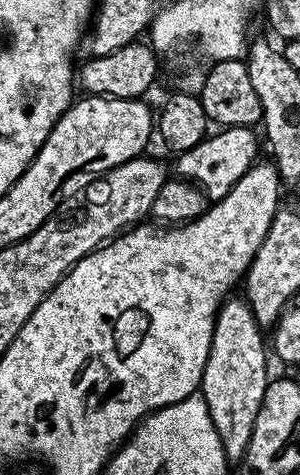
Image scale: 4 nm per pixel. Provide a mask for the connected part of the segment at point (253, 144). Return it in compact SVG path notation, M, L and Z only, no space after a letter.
M225 126L216 129L208 133L203 141L193 148L182 151L176 157L179 159L176 160L175 166L173 162L174 173L188 182L194 182L208 199L224 198L229 188L237 184L237 180L241 180L241 176L245 176L245 172L249 172L260 157L261 138L255 133L256 131L249 126Z

